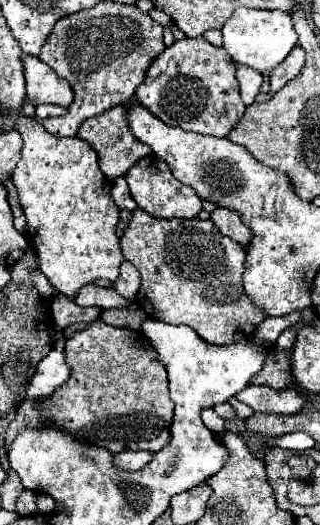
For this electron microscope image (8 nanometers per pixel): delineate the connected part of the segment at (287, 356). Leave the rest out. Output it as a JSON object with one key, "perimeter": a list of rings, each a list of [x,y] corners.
{"perimeter":[[[274,347],[268,349],[268,357],[264,361],[264,367],[260,369],[260,373],[256,373],[252,377],[252,385],[266,385],[272,389],[298,389],[300,393],[304,393],[304,389],[300,389],[300,385],[292,383],[292,347],[290,349],[282,349],[276,351]]]}

